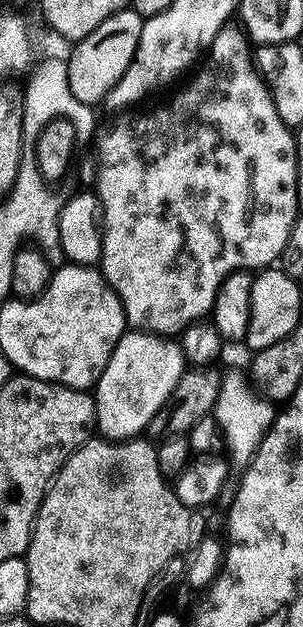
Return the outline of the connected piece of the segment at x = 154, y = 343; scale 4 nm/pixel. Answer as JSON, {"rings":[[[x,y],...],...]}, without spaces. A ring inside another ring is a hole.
{"rings":[[[129,329],[115,345],[105,367],[100,368],[95,390],[97,413],[95,427],[110,441],[124,441],[142,434],[148,423],[156,420],[157,414],[171,397],[181,374],[187,369],[187,360],[181,352],[181,344],[176,338],[156,334],[148,329]]]}

